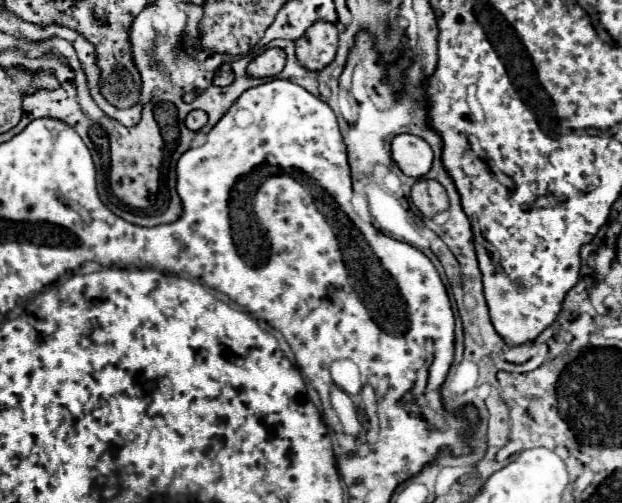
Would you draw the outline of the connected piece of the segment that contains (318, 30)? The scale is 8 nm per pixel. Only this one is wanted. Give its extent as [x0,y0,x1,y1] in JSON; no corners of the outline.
[295,22,337,70]

